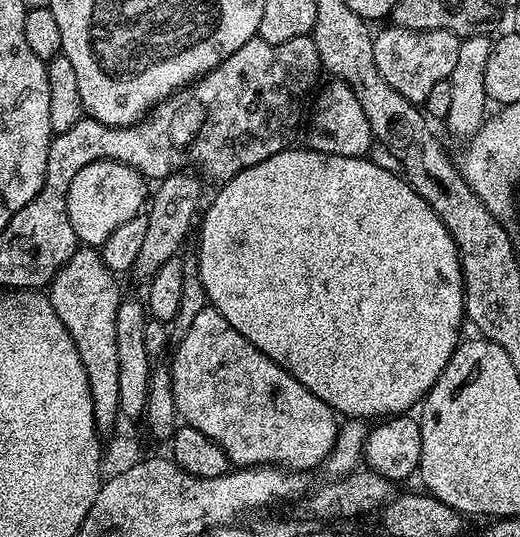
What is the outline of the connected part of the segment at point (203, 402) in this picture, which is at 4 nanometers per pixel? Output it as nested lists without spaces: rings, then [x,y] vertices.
[[[203,308],[176,348],[179,349],[169,363],[175,411],[184,425],[201,430],[205,438],[220,444],[232,465],[240,469],[278,466],[284,470],[303,470],[299,468],[315,468],[318,464],[320,467],[335,449],[341,427],[336,412],[233,330],[217,309]]]

